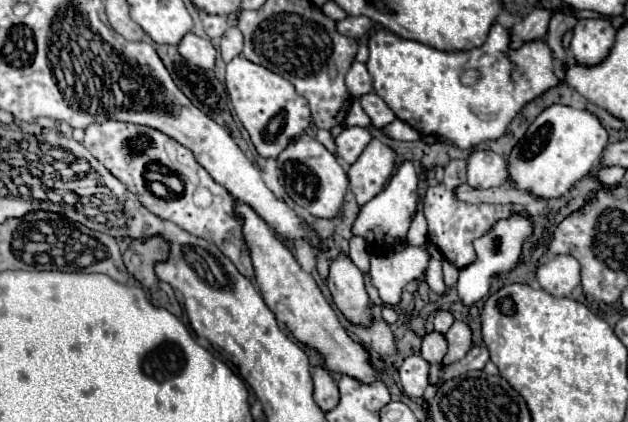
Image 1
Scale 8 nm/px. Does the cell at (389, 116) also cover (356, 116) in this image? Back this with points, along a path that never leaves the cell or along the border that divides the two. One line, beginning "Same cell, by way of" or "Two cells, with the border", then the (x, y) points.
Two cells, with the border (359, 100), (359, 103), (361, 104), (363, 111), (365, 111), (365, 113), (369, 116), (369, 119), (371, 120), (372, 128)

